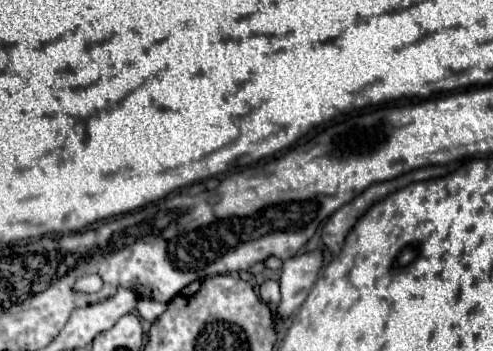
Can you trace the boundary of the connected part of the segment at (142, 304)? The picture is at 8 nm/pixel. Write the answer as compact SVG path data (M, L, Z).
M141 299L141 301L137 303L139 315L141 315L143 319L147 319L147 321L155 321L165 309L167 309L165 303L155 303L155 301L151 301L151 299Z

